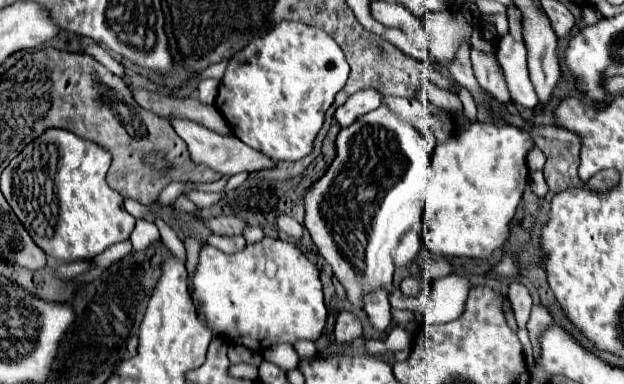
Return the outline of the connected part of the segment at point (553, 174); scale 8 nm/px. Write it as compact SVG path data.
M505 114L505 118L509 124L533 132L537 148L541 148L541 152L547 156L543 172L553 192L563 192L581 186L581 180L577 176L581 142L573 132L559 126L531 126L521 116Z

